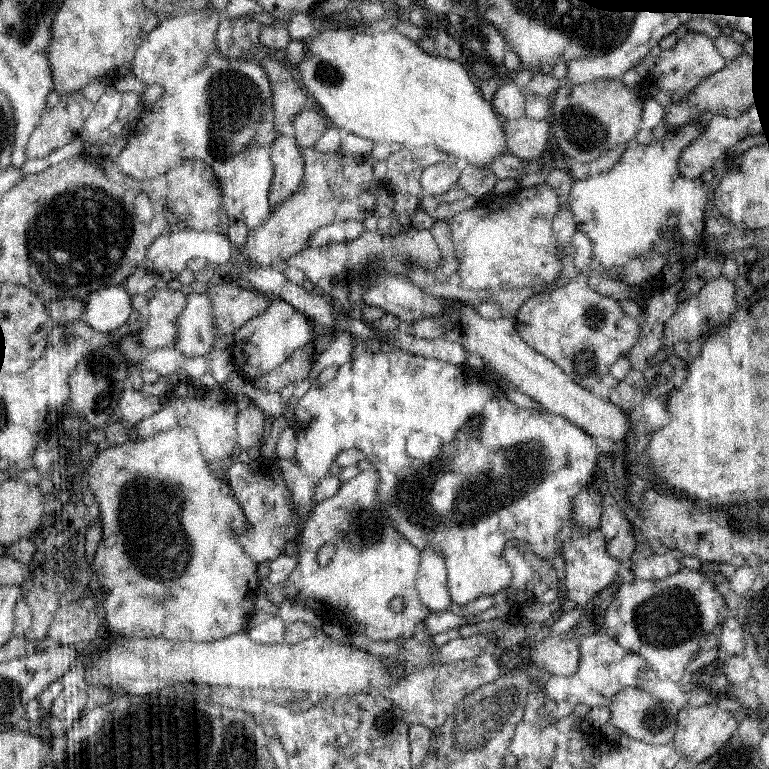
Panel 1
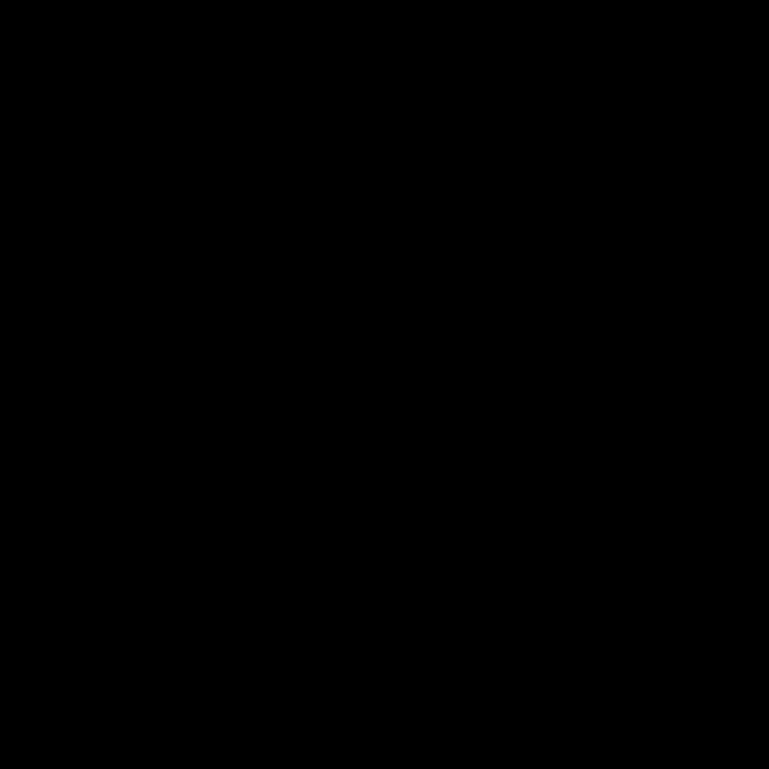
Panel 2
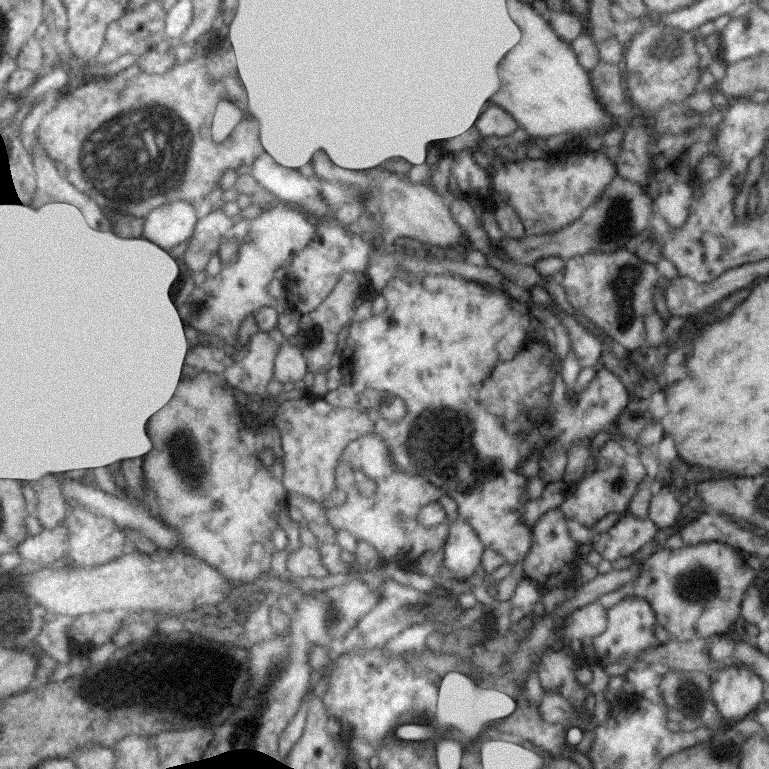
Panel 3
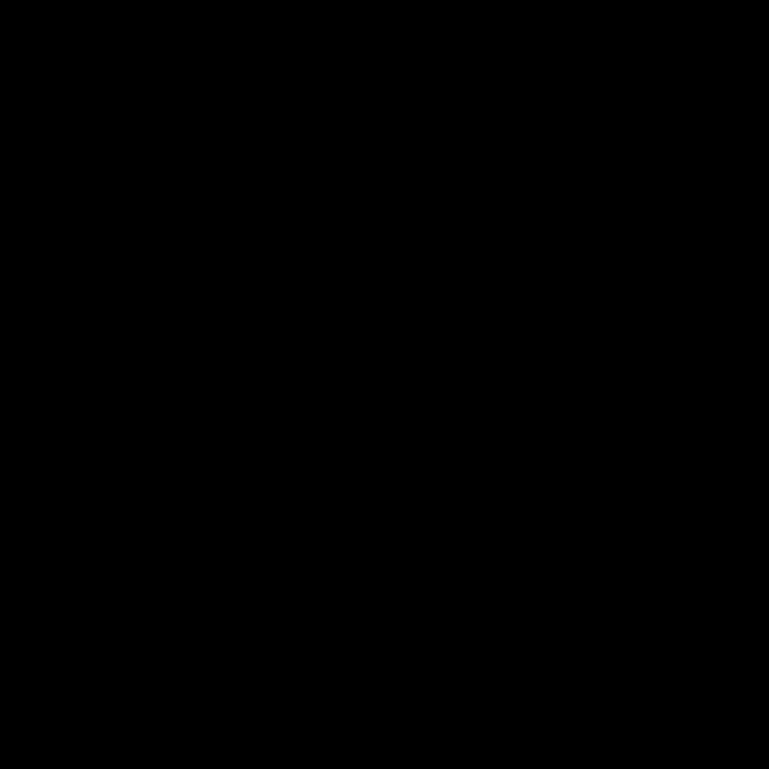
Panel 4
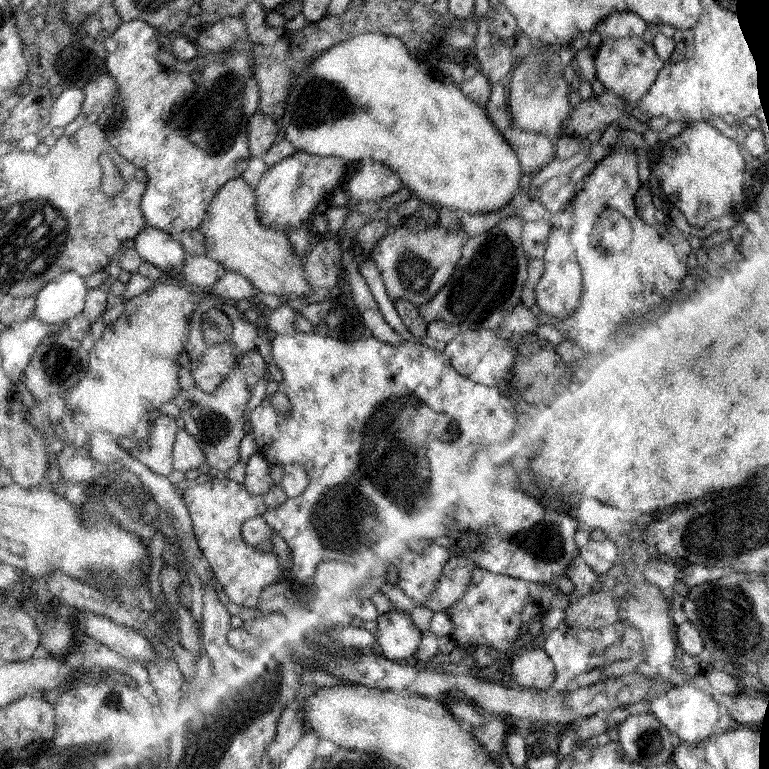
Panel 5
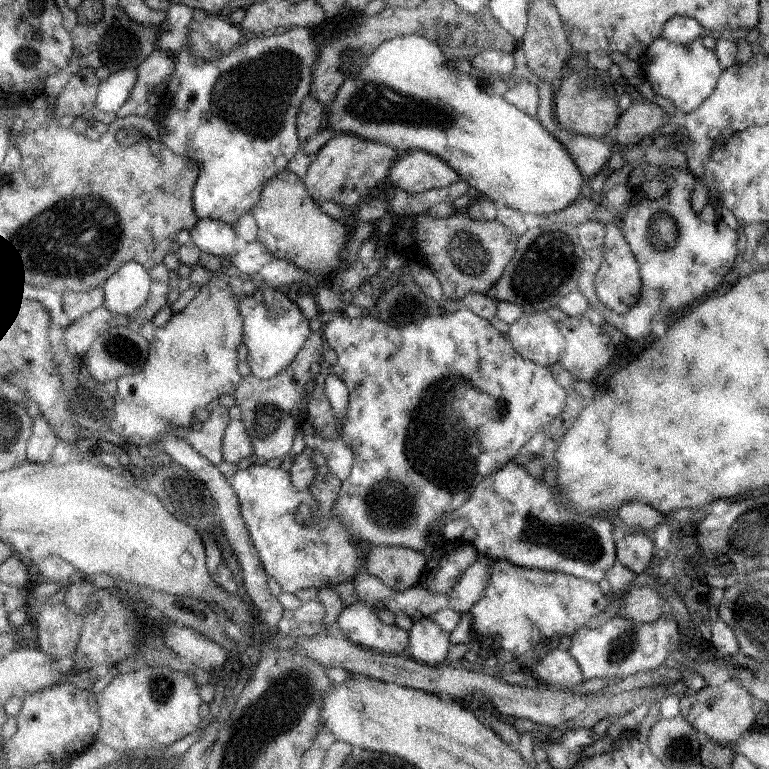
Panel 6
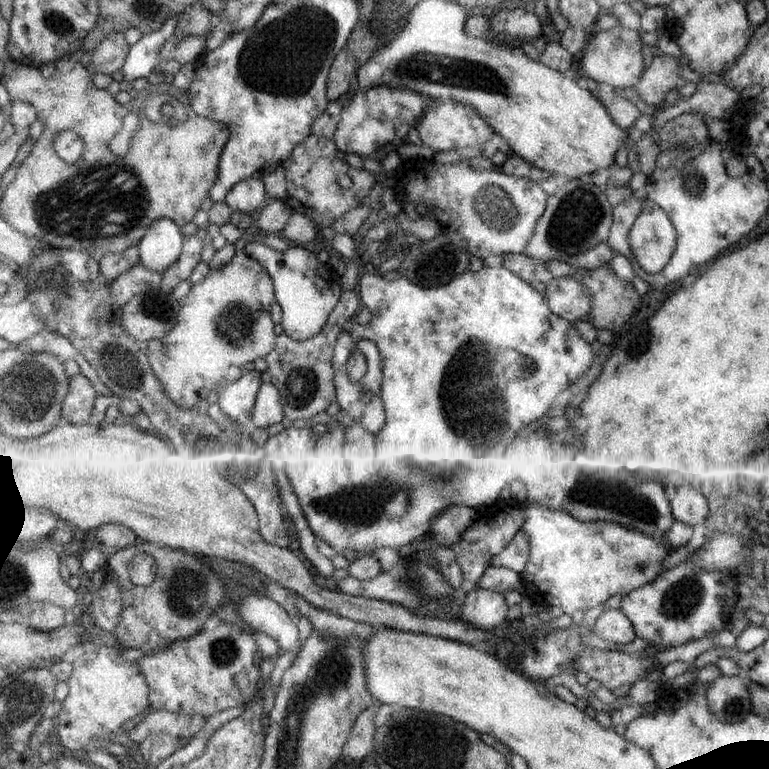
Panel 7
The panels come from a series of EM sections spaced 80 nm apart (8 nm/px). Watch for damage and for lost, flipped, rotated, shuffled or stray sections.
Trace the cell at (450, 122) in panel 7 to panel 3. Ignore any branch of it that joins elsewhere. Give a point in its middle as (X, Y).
(497, 122)

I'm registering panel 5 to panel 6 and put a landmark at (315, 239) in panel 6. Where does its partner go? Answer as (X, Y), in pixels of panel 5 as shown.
(261, 252)

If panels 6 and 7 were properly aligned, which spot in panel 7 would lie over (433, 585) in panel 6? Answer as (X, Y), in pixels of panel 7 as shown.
(487, 543)

